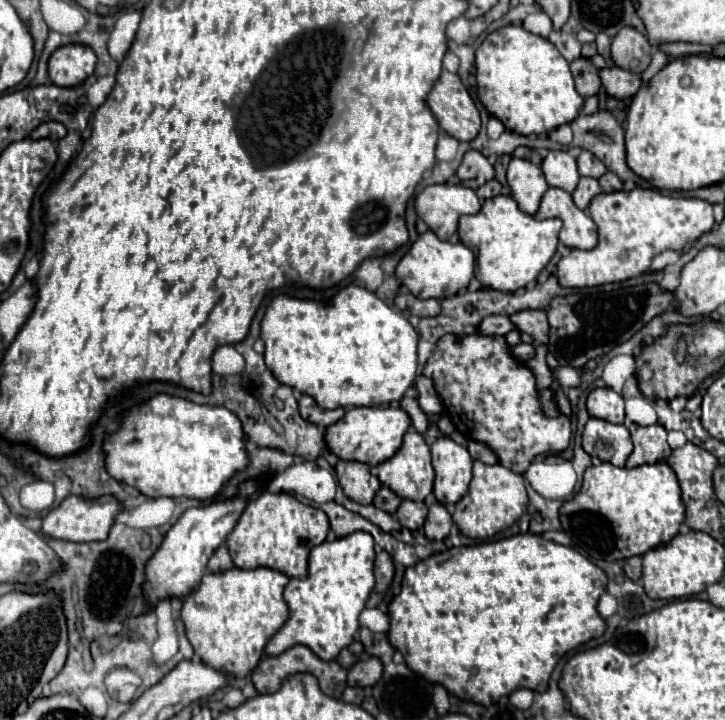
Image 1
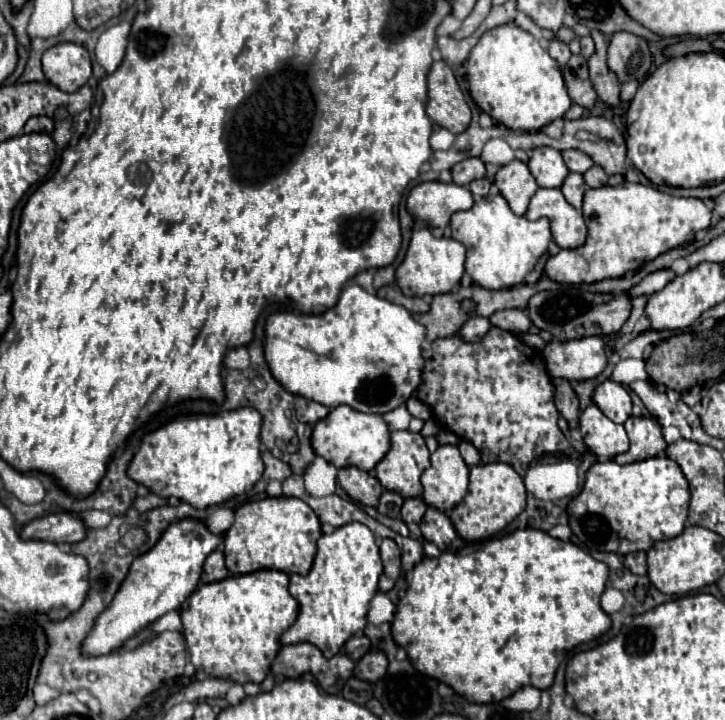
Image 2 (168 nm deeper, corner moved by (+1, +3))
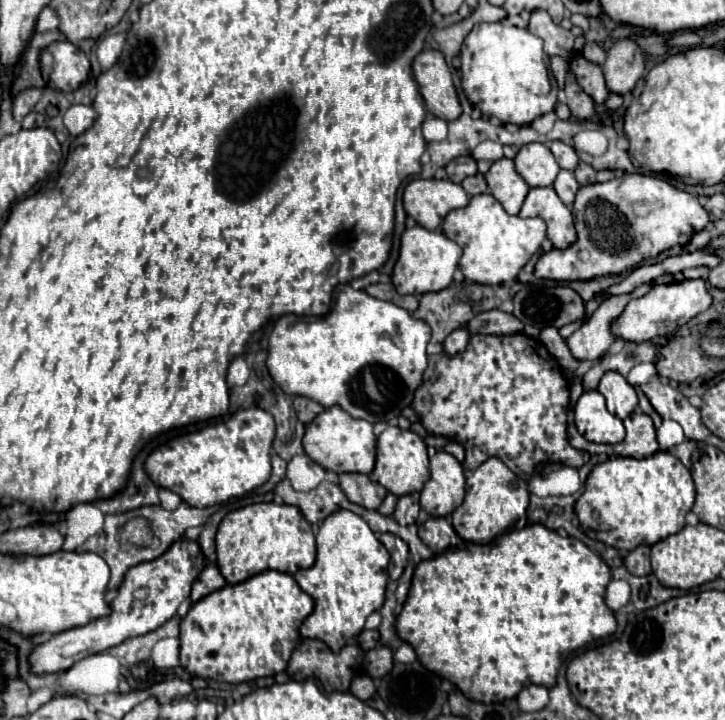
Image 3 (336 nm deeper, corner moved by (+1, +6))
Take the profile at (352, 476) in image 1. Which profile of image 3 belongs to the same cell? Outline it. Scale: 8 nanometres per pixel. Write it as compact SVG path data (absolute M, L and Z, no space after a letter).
M358 472L340 474L340 488L344 490L350 502L356 502L368 510L376 510L382 504L384 496L388 494L384 486L372 482L366 474Z

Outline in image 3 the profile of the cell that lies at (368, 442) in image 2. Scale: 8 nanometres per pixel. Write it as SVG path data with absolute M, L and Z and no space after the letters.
M340 406L326 408L322 414L318 414L308 426L302 440L306 456L310 456L314 462L320 462L326 470L332 470L336 474L342 472L362 472L370 474L376 460L376 434L374 426L368 420L356 420L348 412L344 412Z

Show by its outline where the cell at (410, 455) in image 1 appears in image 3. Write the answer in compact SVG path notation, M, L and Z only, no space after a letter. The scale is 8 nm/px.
M390 426L378 436L376 466L370 474L374 482L382 484L396 496L406 496L412 492L420 492L424 488L424 482L428 480L428 474L430 470L428 470L426 444L418 434L414 434L412 430L400 430L398 426Z

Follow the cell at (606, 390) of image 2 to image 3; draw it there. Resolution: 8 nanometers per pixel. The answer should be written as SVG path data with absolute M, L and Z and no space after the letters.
M606 372L600 380L598 392L606 398L608 412L618 416L620 420L624 420L628 414L632 414L632 410L638 404L638 396L636 396L634 386L630 386L626 382L626 378L618 372Z

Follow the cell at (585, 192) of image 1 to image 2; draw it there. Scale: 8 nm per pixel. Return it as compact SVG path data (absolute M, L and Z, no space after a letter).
M568 173L568 177L564 179L564 185L560 187L560 191L564 193L566 201L574 209L582 209L582 197L586 193L586 183L584 183L580 173Z

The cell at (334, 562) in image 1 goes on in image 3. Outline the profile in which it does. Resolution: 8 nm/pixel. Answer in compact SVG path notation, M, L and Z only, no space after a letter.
M350 510L330 514L320 524L316 546L318 556L314 566L294 574L298 586L314 598L314 610L302 622L300 636L322 640L334 654L338 654L364 630L366 618L384 604L390 554L370 526Z

